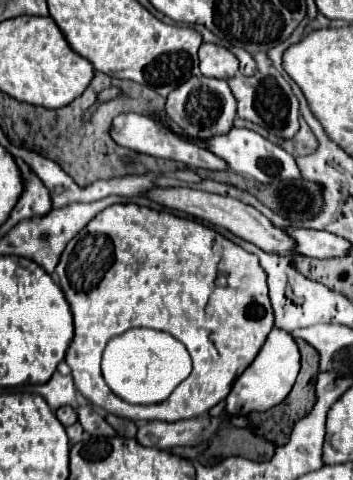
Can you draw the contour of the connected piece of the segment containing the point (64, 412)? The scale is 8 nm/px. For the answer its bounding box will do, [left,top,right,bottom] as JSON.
[56,407,78,427]

